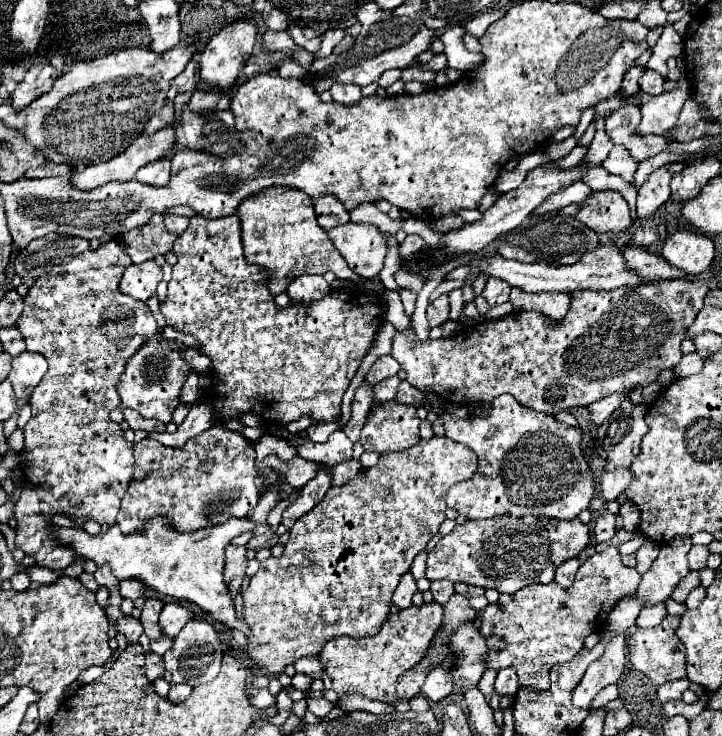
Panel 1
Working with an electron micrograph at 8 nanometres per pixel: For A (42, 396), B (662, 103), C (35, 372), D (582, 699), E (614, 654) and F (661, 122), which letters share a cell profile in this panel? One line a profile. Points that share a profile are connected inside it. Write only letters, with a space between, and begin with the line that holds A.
A
B F
C
D E

